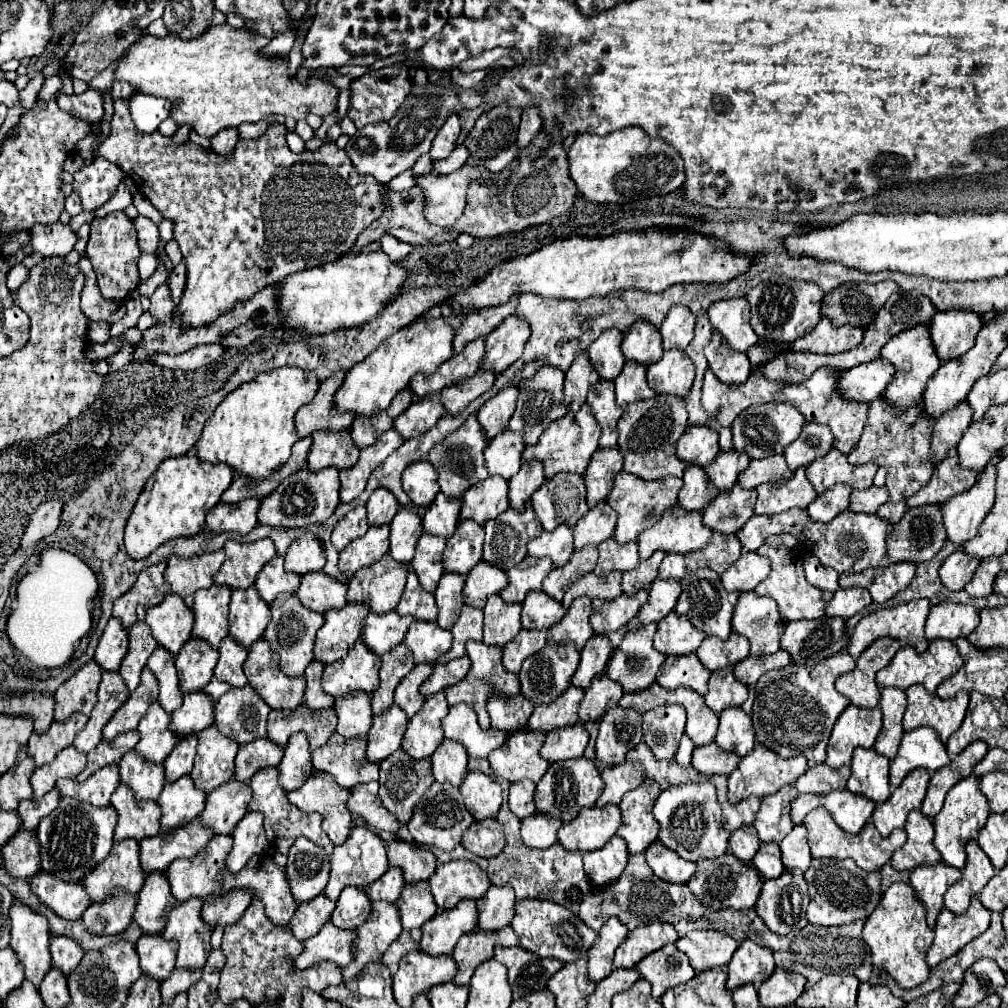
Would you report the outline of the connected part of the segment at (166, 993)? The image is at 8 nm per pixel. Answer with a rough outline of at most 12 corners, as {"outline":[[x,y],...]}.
{"outline":[[174,969],[162,981],[162,1001],[186,991],[200,979],[200,969]]}

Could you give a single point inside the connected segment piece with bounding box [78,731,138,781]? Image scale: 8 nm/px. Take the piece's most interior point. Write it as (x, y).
(109, 751)

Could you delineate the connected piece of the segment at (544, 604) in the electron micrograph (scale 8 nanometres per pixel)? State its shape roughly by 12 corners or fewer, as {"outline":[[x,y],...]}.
{"outline":[[544,591],[522,603],[524,629],[548,629],[566,609]]}

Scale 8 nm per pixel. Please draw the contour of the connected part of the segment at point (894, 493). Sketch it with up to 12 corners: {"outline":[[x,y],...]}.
{"outline":[[924,401],[870,403],[850,463],[886,467],[890,523],[934,471]]}

